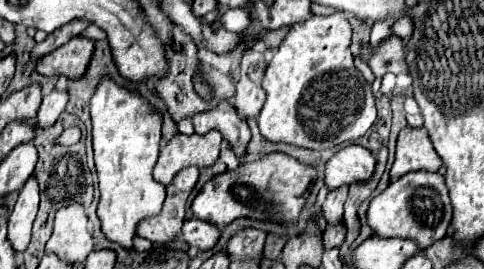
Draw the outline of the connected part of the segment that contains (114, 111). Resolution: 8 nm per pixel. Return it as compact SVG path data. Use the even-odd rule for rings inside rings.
M110 78L100 80L98 90L92 96L90 114L94 162L100 188L98 218L102 232L106 240L132 250L138 222L160 214L160 206L166 198L166 188L152 178L152 168L158 160L162 118L152 112L144 98L116 86L116 82Z

